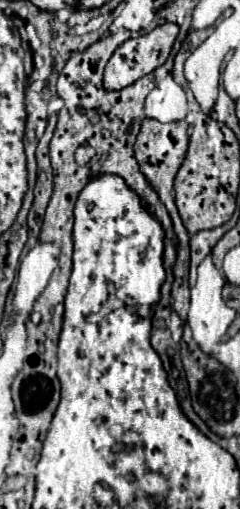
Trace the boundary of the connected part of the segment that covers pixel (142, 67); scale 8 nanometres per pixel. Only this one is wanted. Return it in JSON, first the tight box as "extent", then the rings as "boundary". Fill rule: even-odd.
{"extent":[104,23,178,91],"boundary":[[[164,23],[164,25],[158,25],[156,29],[152,29],[146,35],[140,35],[140,37],[124,41],[114,51],[114,55],[110,57],[110,61],[108,61],[106,69],[104,69],[104,89],[108,89],[108,91],[120,91],[120,89],[132,85],[134,81],[138,81],[140,77],[152,73],[156,67],[164,65],[164,61],[170,55],[170,49],[174,45],[176,35],[178,35],[178,25],[176,23]]]}

